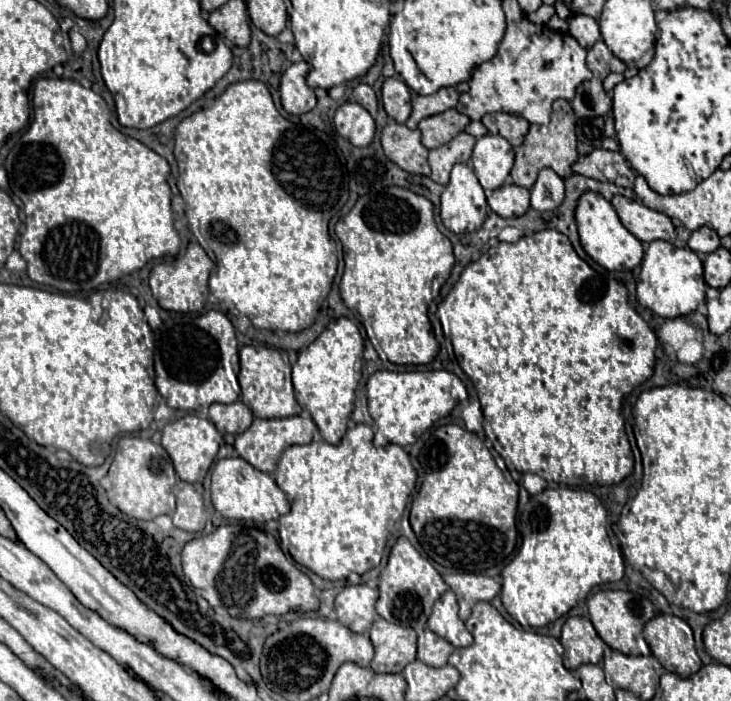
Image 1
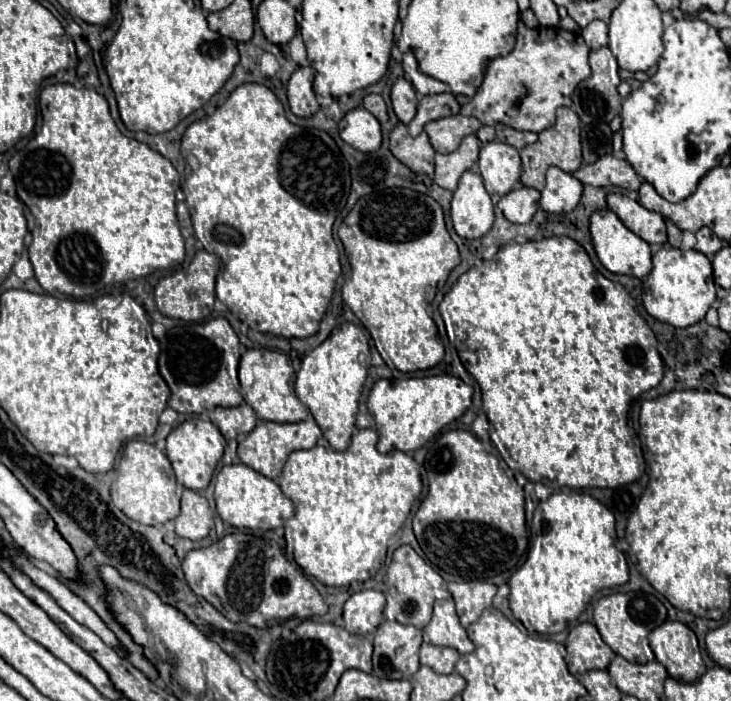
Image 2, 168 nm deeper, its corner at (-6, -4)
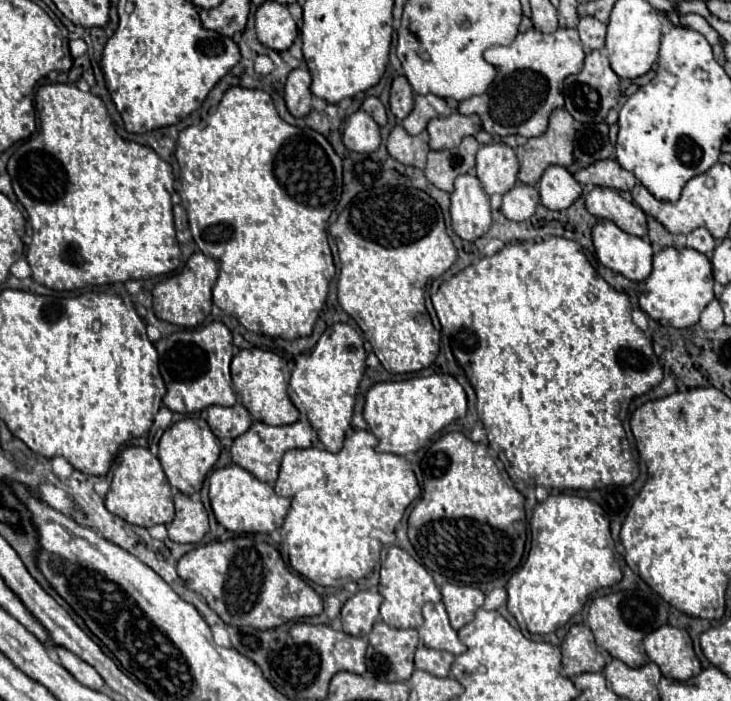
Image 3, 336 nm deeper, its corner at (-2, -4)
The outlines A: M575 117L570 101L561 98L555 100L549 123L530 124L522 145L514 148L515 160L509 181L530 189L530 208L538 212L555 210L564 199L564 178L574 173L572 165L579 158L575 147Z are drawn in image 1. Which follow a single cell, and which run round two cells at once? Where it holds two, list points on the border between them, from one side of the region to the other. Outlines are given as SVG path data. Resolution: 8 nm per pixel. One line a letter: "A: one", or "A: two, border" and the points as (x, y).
A: two, border (563, 178), (552, 168), (544, 167), (537, 174), (530, 188)

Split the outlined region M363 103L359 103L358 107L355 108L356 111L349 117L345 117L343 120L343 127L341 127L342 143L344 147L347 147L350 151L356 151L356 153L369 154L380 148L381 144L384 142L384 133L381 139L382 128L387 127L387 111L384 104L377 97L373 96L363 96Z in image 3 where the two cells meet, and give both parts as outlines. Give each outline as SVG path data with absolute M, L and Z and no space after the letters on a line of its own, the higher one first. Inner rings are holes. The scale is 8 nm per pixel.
M363 96L362 97L363 103L359 103L358 107L363 109L368 115L371 115L372 119L375 119L377 125L381 128L385 128L388 125L387 120L387 111L384 104L381 100L377 97L373 96Z
M360 107L355 108L356 111L343 120L341 127L342 143L350 151L356 153L369 154L380 148L384 142L384 133L381 139L382 128L377 125L375 119L371 118Z

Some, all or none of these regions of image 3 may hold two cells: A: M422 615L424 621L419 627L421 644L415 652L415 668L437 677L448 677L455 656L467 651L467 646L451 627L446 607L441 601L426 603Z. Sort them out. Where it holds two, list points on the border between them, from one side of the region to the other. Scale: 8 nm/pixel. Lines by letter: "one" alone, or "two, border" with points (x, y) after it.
A: two, border (421, 643), (438, 650), (448, 650), (454, 656)

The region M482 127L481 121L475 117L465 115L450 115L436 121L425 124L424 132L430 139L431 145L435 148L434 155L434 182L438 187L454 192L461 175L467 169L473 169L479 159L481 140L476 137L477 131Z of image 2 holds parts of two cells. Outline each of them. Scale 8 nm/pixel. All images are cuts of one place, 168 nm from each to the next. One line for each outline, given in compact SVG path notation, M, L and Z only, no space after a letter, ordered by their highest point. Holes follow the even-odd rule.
M450 115L425 124L424 132L430 139L435 152L447 154L459 148L463 138L477 134L482 127L481 121L465 115Z
M476 134L467 135L459 148L451 153L443 154L436 152L434 155L434 182L438 187L454 192L461 175L467 169L473 169L479 159L481 140Z

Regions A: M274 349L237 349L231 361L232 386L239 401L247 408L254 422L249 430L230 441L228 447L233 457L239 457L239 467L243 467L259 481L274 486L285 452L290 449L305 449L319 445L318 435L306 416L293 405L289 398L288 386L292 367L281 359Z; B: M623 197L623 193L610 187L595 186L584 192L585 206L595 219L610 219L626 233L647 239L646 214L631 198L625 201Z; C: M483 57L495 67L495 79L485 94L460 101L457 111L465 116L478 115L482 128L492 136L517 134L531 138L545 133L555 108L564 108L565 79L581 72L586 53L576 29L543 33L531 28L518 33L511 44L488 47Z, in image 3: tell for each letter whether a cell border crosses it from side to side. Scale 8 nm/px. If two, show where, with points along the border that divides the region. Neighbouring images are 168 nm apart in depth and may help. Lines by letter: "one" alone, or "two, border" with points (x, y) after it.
A: two, border (301, 414), (296, 420), (288, 424), (273, 425), (260, 420), (254, 421)
B: one
C: one

